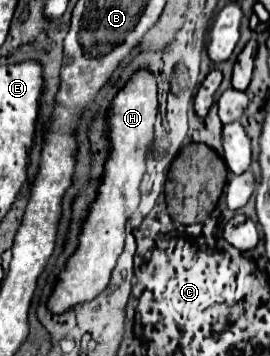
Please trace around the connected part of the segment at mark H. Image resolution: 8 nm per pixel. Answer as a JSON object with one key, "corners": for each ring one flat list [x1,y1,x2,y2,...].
{"corners":[[138,70,126,86,118,92,110,108,110,142,112,152,106,162,104,178,96,202,90,208,90,216,80,234,80,246,74,256,68,260,66,270,60,274,60,280,50,296,48,308,56,314,84,304,100,294,110,280,110,274,116,266,118,256,124,248,124,228,132,212,140,204,140,182,146,172,148,148,154,140,154,120,158,114,156,102,156,80,148,70]]}

